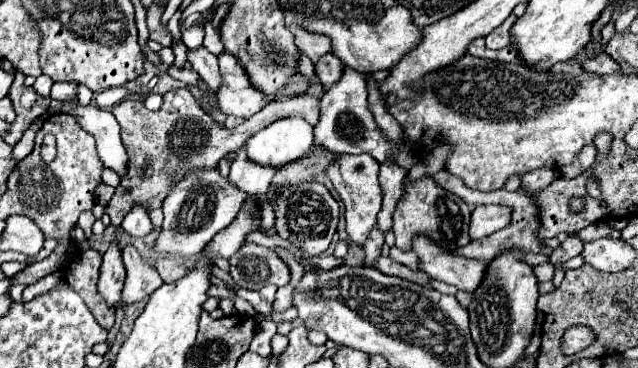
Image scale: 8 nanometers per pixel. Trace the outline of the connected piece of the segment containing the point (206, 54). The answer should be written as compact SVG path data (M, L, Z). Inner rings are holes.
M199 46L195 50L189 50L187 52L187 58L193 66L193 70L207 82L207 86L211 90L217 90L219 84L221 84L221 78L219 78L219 66L217 66L217 56L211 54L205 46Z

